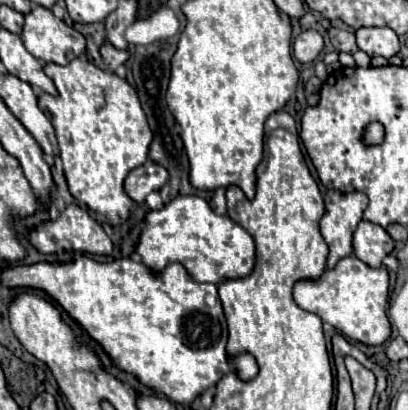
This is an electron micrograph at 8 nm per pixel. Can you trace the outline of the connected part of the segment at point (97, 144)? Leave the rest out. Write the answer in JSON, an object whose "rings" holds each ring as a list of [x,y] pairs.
{"rings":[[[85,57],[73,59],[73,63],[67,63],[65,67],[57,67],[55,63],[49,63],[45,67],[45,73],[55,83],[59,95],[51,97],[47,93],[41,93],[39,107],[55,127],[69,191],[77,201],[85,203],[91,211],[101,213],[109,225],[121,225],[135,207],[135,201],[123,189],[123,181],[131,169],[147,163],[147,151],[153,139],[139,97],[125,79],[117,77],[113,71],[103,71],[95,67]]]}

